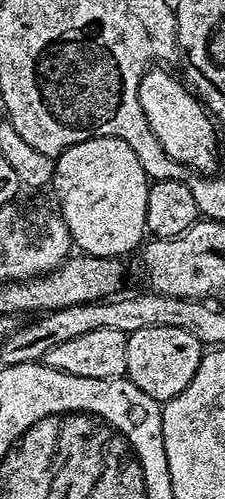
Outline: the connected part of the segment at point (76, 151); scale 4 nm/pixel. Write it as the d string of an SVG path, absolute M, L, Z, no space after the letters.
M94 137L85 143L77 143L59 154L55 162L53 190L59 200L57 212L63 217L74 248L88 257L122 258L123 253L131 253L135 248L136 252L140 248L147 233L145 203L148 188L147 172L141 167L137 155L133 155L133 147L116 137Z

